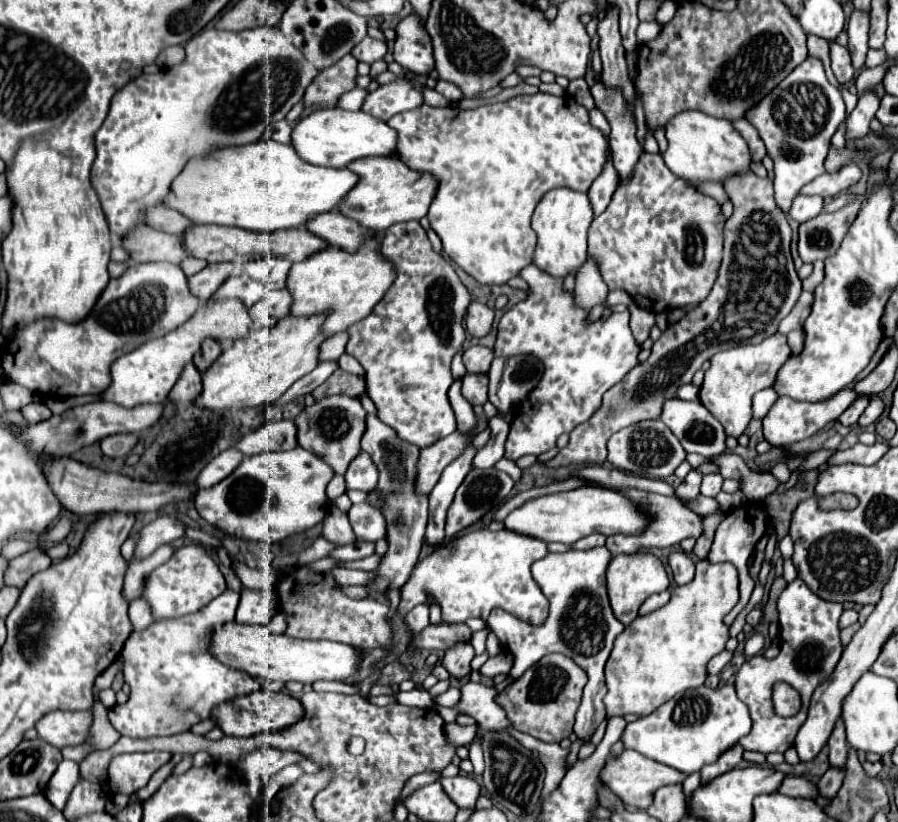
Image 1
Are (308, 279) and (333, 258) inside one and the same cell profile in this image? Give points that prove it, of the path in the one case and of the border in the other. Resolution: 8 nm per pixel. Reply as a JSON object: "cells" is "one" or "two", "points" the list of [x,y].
{"cells":"one","points":[[317,264]]}

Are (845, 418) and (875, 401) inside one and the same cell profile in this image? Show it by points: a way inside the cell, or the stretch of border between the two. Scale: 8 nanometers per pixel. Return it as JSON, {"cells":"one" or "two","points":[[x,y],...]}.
{"cells":"two","points":[[857,427],[858,419],[860,419],[862,413],[864,413],[866,407],[869,405],[869,396]]}

